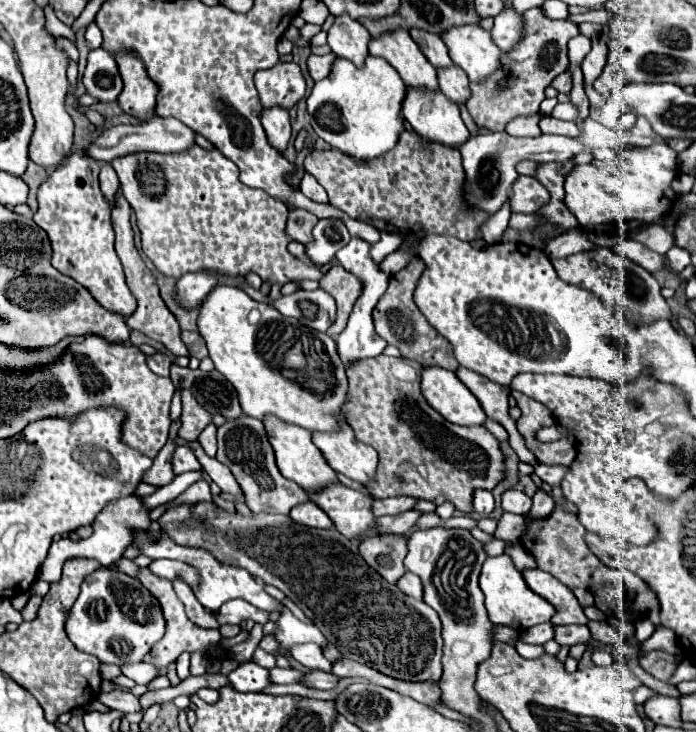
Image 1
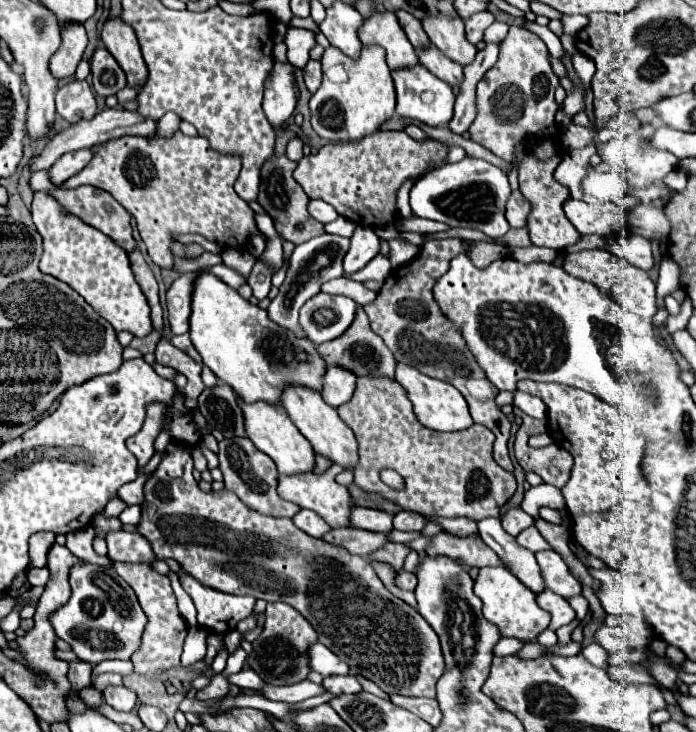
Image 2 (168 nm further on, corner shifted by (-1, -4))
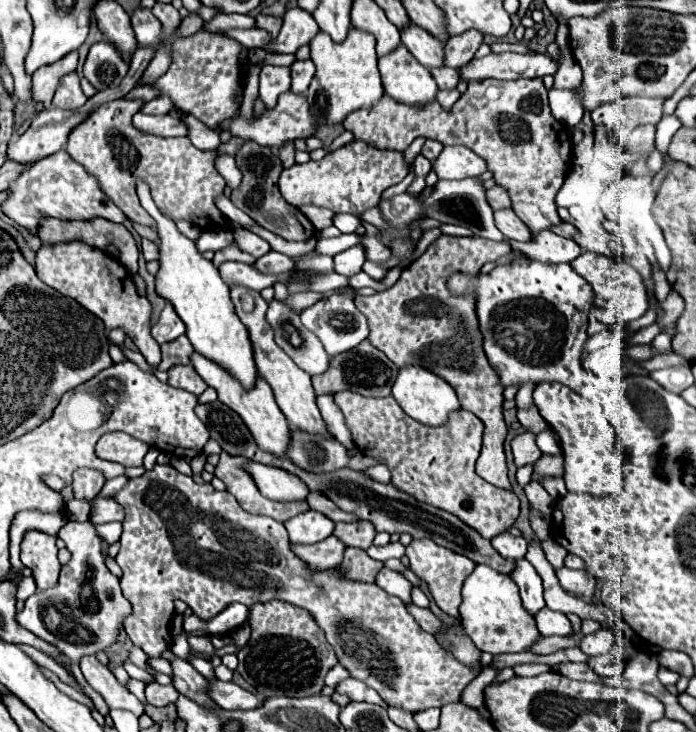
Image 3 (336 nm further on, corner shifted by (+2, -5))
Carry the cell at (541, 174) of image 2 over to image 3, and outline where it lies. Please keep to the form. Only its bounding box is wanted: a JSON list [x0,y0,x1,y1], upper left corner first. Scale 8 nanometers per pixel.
[344,79,572,235]

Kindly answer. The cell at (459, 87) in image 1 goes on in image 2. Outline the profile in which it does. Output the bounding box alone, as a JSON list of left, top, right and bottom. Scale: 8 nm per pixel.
[419,46,463,86]

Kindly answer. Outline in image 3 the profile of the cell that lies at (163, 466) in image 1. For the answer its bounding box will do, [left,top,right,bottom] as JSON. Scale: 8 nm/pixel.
[88,497,124,525]

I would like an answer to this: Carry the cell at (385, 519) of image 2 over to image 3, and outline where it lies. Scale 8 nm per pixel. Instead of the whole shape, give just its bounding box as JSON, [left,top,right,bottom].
[334,521,374,549]

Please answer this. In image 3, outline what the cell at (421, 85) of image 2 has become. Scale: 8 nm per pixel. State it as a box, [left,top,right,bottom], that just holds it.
[378,45,436,105]

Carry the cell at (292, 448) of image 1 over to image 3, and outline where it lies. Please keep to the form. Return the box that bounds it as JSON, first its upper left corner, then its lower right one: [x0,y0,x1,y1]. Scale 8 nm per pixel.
[190,351,290,457]

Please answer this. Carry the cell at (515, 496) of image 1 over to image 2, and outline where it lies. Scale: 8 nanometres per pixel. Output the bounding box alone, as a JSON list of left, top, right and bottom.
[501,506,533,536]

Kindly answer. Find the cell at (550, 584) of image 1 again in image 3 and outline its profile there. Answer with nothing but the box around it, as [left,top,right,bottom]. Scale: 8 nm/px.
[536,607,574,637]

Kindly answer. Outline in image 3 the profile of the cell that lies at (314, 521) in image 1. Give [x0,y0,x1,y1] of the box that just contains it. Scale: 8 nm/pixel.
[284,509,334,543]

